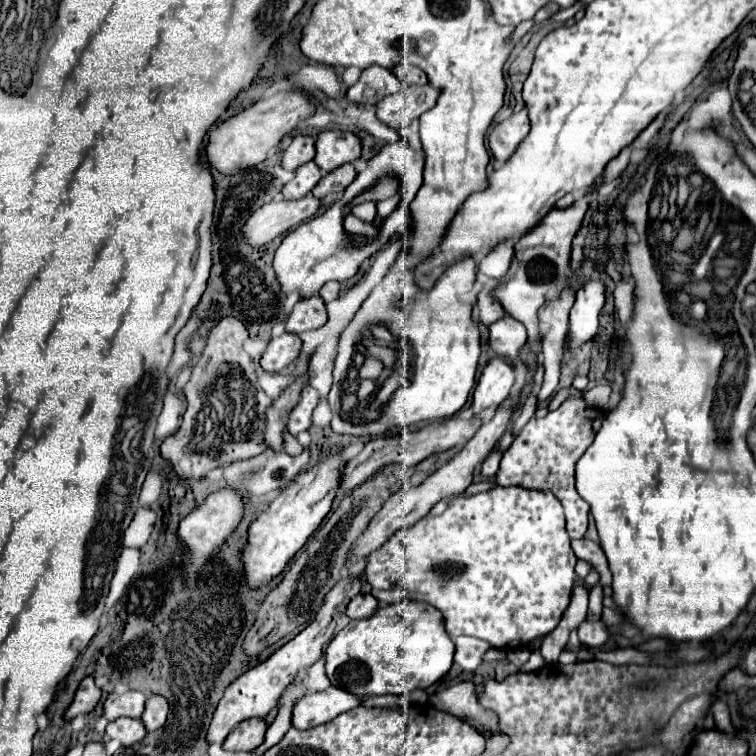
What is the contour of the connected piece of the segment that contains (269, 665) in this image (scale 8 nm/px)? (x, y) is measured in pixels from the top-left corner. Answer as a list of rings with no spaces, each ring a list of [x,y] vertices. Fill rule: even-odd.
[[[341,578],[341,582],[327,594],[327,600],[323,602],[315,620],[303,632],[299,632],[293,640],[289,640],[285,646],[281,646],[271,658],[267,658],[265,662],[247,670],[243,676],[239,676],[233,684],[227,686],[227,692],[221,698],[219,706],[215,710],[215,716],[211,720],[211,726],[209,726],[209,734],[207,734],[209,744],[221,744],[239,722],[243,722],[247,718],[265,718],[277,706],[279,696],[295,680],[297,672],[311,666],[313,662],[317,662],[323,656],[323,644],[327,640],[331,640],[333,630],[335,630],[335,622],[345,612],[345,606],[349,604],[349,600],[359,592],[361,592],[359,580]]]

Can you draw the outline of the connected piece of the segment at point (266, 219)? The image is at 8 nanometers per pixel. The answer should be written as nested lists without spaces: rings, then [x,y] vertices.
[[[307,194],[305,198],[299,198],[299,200],[265,204],[263,208],[251,214],[247,224],[243,226],[243,234],[247,236],[247,240],[251,240],[251,244],[263,246],[273,238],[313,218],[321,206],[323,206],[323,200],[315,198],[313,194]]]

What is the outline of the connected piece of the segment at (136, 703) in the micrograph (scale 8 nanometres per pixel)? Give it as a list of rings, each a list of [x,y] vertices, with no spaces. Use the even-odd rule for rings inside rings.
[[[127,690],[123,694],[111,692],[103,704],[103,716],[107,720],[115,720],[121,716],[129,718],[139,718],[143,714],[143,704],[145,704],[145,694],[139,690]]]

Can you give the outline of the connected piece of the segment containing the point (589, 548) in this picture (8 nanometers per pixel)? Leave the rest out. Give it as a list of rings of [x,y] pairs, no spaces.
[[[587,538],[573,540],[571,546],[573,546],[573,552],[575,552],[577,558],[583,558],[583,560],[591,562],[593,568],[599,572],[599,584],[611,586],[611,572],[609,572],[607,558],[605,558],[605,552],[601,550],[601,546],[597,542],[593,542],[593,540],[587,540]]]

